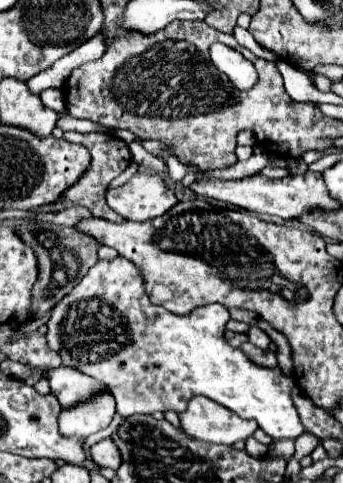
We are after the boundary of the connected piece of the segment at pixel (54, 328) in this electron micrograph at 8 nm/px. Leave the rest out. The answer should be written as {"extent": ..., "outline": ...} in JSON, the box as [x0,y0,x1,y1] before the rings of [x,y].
{"extent":[47,257,307,441],"outline":[[[115,257],[109,261],[103,259],[91,267],[81,283],[77,283],[73,291],[59,301],[47,323],[47,341],[49,347],[61,355],[63,365],[75,367],[111,387],[117,399],[117,413],[121,417],[167,409],[181,413],[191,397],[205,395],[243,419],[255,419],[259,427],[275,441],[297,439],[299,435],[307,433],[291,401],[291,385],[295,385],[295,381],[285,375],[279,379],[279,367],[265,369],[261,365],[253,365],[253,361],[249,361],[241,349],[231,347],[223,337],[227,321],[229,311],[219,303],[199,307],[185,317],[153,305],[145,293],[141,271],[129,259]]]}

